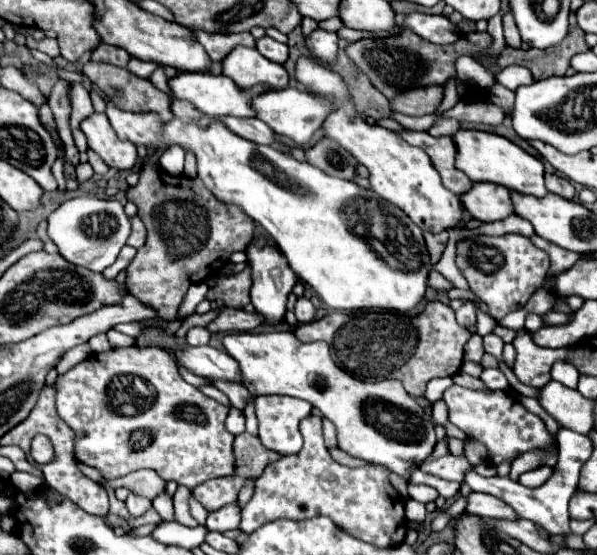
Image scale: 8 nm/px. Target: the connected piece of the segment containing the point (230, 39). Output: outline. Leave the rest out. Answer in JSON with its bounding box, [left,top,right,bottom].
[190,27,254,61]

